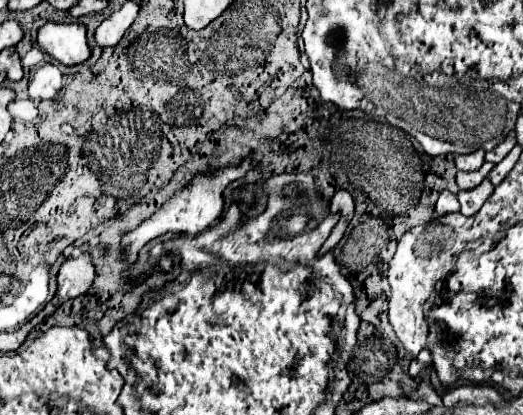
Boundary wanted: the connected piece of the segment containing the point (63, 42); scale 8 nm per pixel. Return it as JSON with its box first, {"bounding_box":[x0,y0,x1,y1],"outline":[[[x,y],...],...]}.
{"bounding_box":[38,22,90,66],"outline":[[[48,22],[38,30],[38,44],[44,52],[66,66],[82,64],[90,58],[84,24],[56,24]]]}

